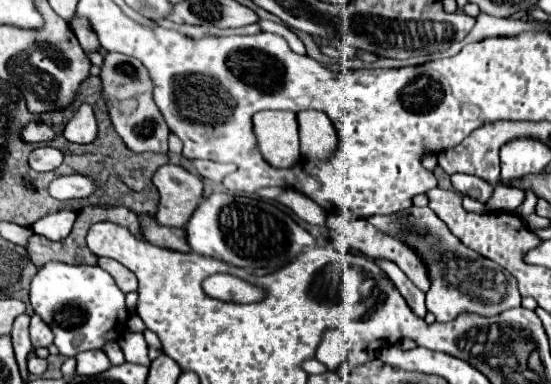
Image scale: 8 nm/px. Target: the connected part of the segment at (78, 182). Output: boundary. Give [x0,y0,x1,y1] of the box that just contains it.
[50,175,96,199]

